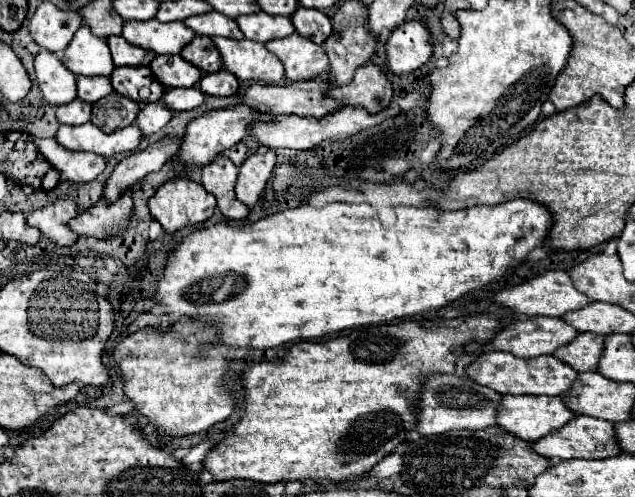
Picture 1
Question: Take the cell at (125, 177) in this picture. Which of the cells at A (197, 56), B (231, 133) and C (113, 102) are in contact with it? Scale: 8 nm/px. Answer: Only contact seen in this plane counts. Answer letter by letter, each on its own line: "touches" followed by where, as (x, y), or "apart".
A: apart
B: touches (180, 146)
C: apart

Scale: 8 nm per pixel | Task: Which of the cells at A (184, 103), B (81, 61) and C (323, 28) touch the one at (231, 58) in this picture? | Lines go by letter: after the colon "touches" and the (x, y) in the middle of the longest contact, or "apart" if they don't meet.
A: apart
B: apart
C: apart

